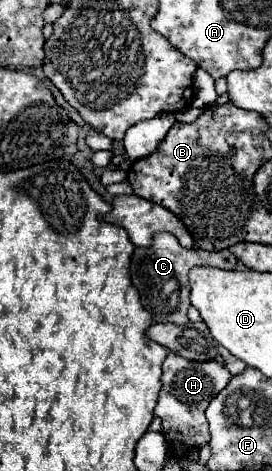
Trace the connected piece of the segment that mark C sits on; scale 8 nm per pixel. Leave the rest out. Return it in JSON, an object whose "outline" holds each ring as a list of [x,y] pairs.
{"outline":[[[161,233],[155,235],[153,245],[149,249],[137,247],[131,259],[131,279],[141,295],[143,307],[153,315],[155,323],[175,323],[185,325],[189,323],[187,311],[189,303],[189,269],[199,265],[215,265],[219,269],[235,269],[237,259],[231,251],[205,251],[205,249],[185,249],[179,245],[175,235]]]}

